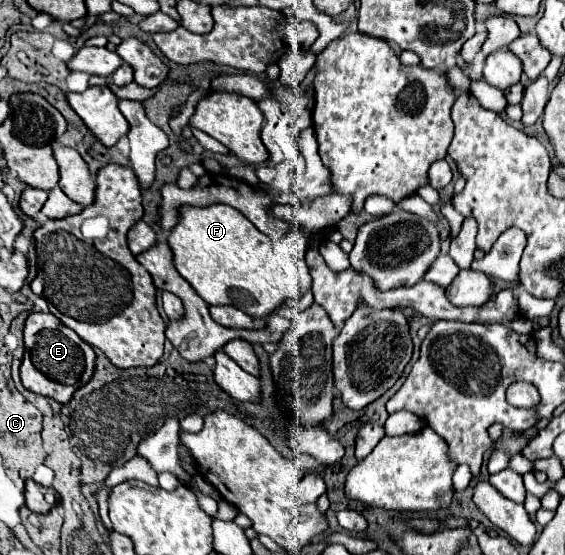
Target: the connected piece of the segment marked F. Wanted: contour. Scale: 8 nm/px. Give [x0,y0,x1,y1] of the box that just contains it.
[166,205,312,317]

